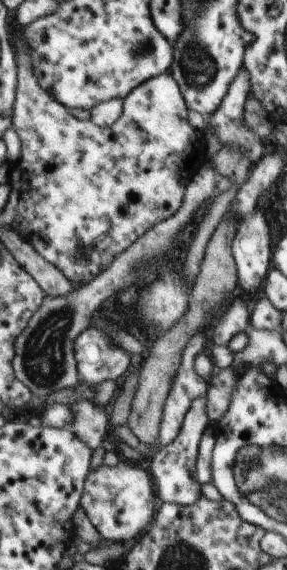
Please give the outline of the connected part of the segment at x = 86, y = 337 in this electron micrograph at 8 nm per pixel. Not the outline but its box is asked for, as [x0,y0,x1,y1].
[74,328,135,388]

